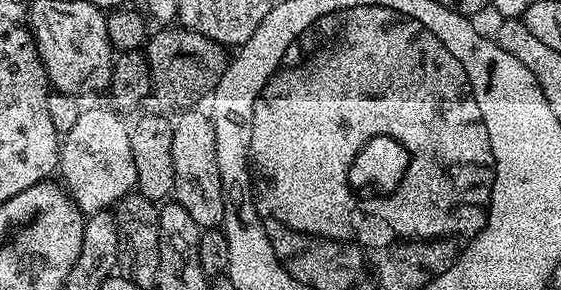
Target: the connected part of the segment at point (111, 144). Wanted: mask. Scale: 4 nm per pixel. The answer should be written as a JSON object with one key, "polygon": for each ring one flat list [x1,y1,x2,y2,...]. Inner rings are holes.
{"polygon":[[106,108,81,109,72,130,66,132,61,141,58,167,61,181,79,209,86,214,113,207,135,189,137,182,129,127,120,120,117,111]]}

